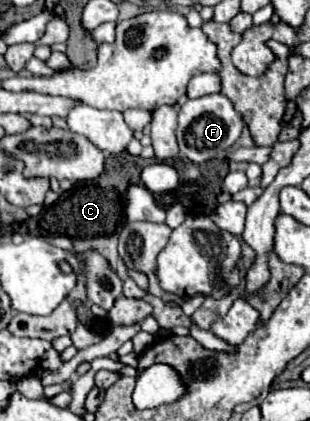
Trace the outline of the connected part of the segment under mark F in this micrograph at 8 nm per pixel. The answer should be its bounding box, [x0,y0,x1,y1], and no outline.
[177,95,243,163]

